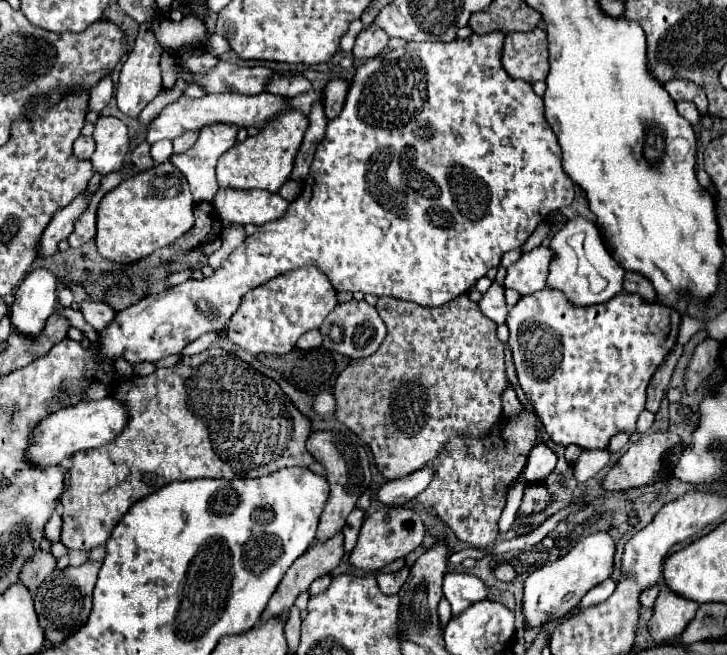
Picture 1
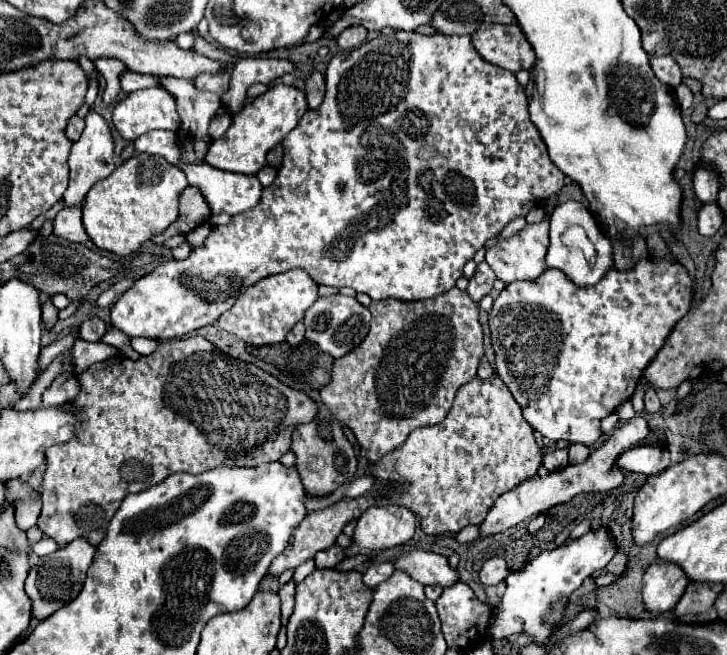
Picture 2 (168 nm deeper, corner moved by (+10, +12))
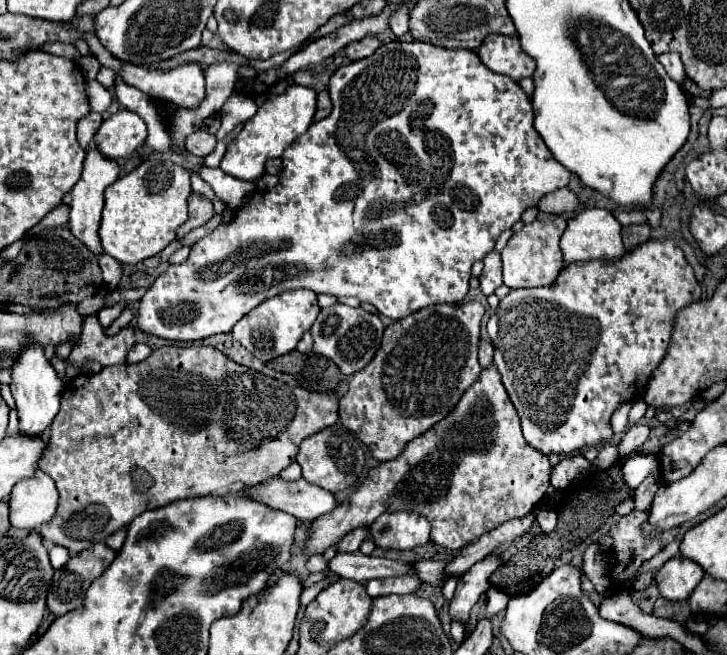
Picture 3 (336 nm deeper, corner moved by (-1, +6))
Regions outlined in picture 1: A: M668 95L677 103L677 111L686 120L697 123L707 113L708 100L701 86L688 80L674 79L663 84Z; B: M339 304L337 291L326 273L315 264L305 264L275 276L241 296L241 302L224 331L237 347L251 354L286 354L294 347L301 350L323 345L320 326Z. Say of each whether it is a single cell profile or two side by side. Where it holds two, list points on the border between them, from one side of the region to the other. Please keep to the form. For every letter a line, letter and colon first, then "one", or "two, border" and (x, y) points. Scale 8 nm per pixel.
A: two, border (676, 102), (681, 100), (691, 101), (700, 115)
B: two, border (319, 329), (308, 329), (296, 341), (296, 346)

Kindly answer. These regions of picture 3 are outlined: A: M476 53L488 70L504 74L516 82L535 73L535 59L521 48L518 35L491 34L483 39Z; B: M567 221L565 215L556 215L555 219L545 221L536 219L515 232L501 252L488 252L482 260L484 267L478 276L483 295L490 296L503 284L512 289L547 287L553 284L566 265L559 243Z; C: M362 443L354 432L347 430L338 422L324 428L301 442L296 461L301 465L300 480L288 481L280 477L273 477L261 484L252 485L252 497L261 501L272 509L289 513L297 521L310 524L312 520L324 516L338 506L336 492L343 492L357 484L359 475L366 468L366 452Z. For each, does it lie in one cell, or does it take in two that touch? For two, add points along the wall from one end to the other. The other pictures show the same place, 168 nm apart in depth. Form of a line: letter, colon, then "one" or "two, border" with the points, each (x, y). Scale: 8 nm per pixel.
A: one
B: two, border (500, 252), (501, 281), (503, 283)
C: two, border (301, 477), (327, 489), (334, 495)

